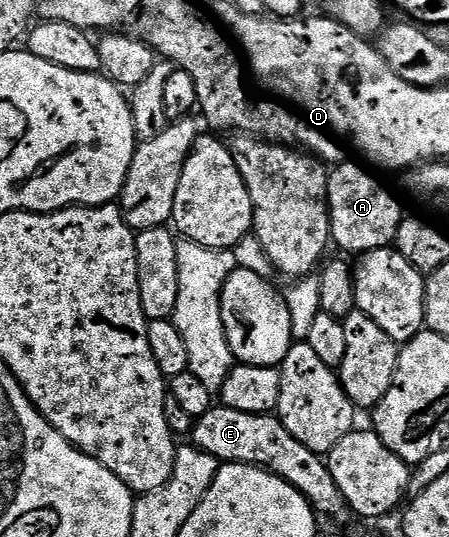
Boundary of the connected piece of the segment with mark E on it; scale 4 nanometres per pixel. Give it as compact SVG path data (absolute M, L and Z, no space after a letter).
M217 404L192 425L189 438L194 447L222 463L252 464L255 468L265 468L274 476L280 476L311 503L320 517L339 520L348 515L347 503L341 490L337 490L337 482L333 482L326 459L320 453L309 450L309 446L301 446L301 442L285 430L278 415L245 414L245 410L233 410Z

